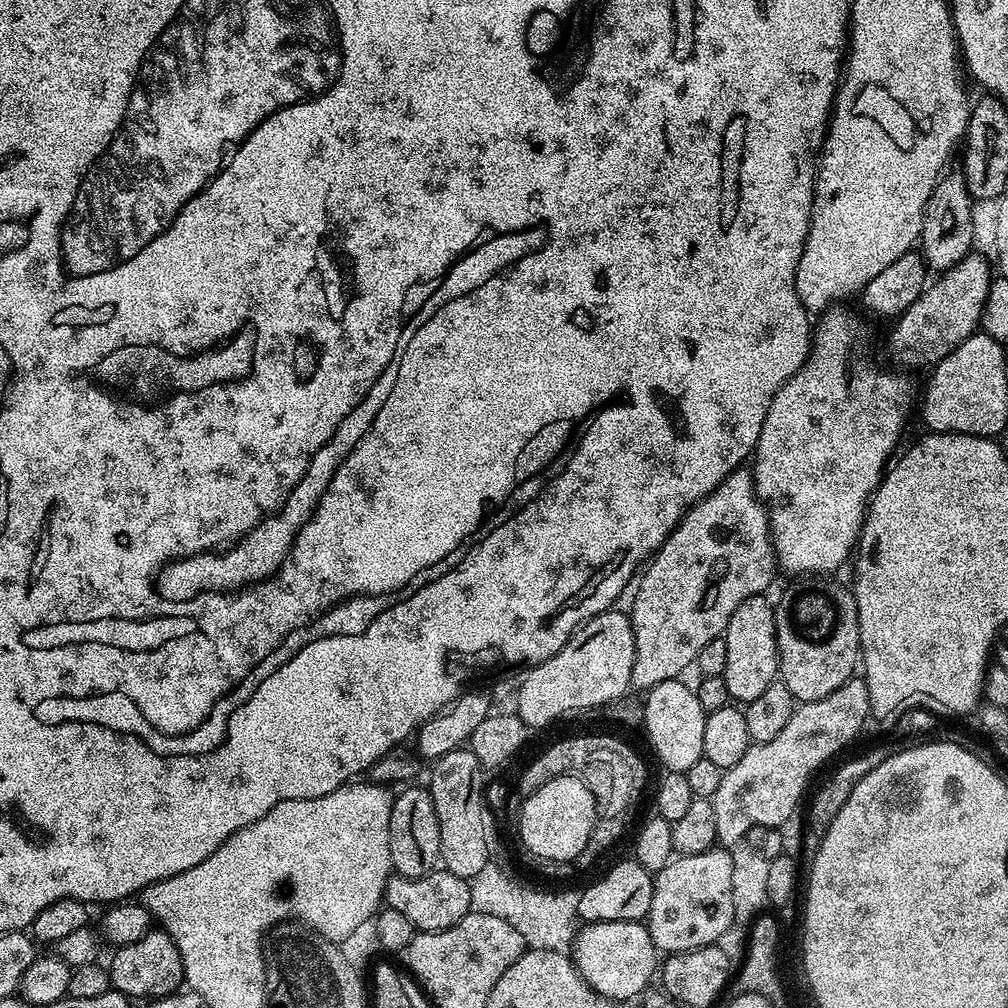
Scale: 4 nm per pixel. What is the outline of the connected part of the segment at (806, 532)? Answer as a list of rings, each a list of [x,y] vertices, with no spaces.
[[[832,306],[815,321],[812,347],[808,360],[795,374],[774,394],[770,402],[770,410],[766,410],[766,418],[762,422],[762,430],[758,434],[758,442],[754,459],[750,464],[753,480],[756,481],[756,495],[763,500],[768,509],[768,530],[772,537],[772,551],[776,553],[776,562],[781,569],[796,574],[836,574],[853,555],[860,539],[860,530],[864,526],[864,514],[872,494],[884,479],[886,469],[893,459],[892,451],[900,444],[900,435],[908,424],[908,411],[912,408],[912,384],[899,371],[883,372],[876,364],[871,364],[864,356],[856,356],[860,352],[860,339],[864,336],[864,324],[844,306]]]

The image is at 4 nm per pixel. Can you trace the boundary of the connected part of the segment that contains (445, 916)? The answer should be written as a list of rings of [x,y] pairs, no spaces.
[[[433,870],[427,876],[408,880],[404,876],[391,875],[384,888],[383,903],[389,908],[399,910],[404,917],[421,932],[446,930],[472,911],[471,886],[463,876],[456,876],[447,870]]]

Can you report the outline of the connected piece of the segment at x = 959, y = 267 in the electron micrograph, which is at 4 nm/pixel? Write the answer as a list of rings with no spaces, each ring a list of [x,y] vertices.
[[[976,255],[964,256],[953,268],[949,268],[947,272],[936,278],[936,281],[933,279],[925,287],[924,293],[893,323],[896,325],[888,336],[888,356],[894,363],[901,364],[896,366],[901,369],[924,367],[927,369],[929,366],[935,366],[942,358],[946,358],[948,352],[953,352],[959,344],[966,338],[970,338],[972,333],[980,328],[986,294],[994,279],[994,268],[993,265],[991,268],[982,257]]]

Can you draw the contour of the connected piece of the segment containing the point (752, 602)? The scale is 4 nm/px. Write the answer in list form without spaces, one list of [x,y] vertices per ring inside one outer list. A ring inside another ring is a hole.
[[[761,594],[746,598],[726,626],[722,639],[726,642],[726,670],[723,677],[726,690],[733,701],[749,704],[758,694],[766,691],[778,676],[778,653],[776,651],[776,610],[773,601]]]

